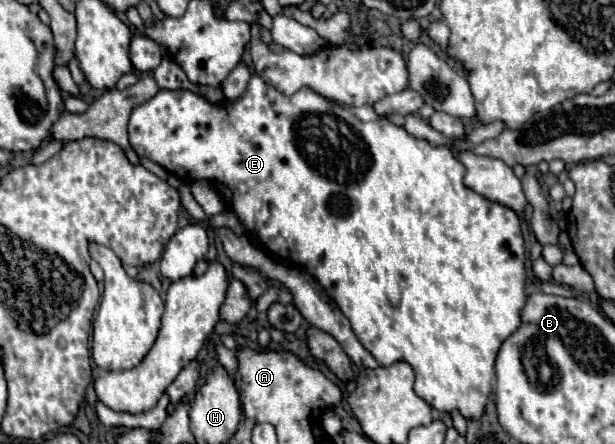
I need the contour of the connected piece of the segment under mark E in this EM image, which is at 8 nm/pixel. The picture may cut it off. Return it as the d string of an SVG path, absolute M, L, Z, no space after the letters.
M255 72L251 74L247 90L235 102L227 100L221 104L211 104L203 96L189 90L161 90L149 102L133 108L129 120L129 142L139 156L161 164L165 170L179 176L181 180L209 180L225 201L231 202L231 208L239 214L245 230L251 234L255 232L269 254L277 256L279 260L293 260L293 264L305 266L305 270L319 280L325 292L335 300L335 304L353 324L355 336L381 366L389 366L395 360L405 360L413 366L417 376L415 392L427 404L431 404L439 412L459 410L465 418L481 416L495 380L493 364L499 346L517 330L517 324L521 324L517 312L521 312L521 304L525 304L525 248L517 214L511 208L489 202L481 194L467 188L461 180L463 164L453 156L449 148L431 146L427 140L407 134L405 128L395 126L385 116L379 116L369 104L359 108L333 104L333 100L323 98L311 88L303 88L291 96L285 96L269 86Z

